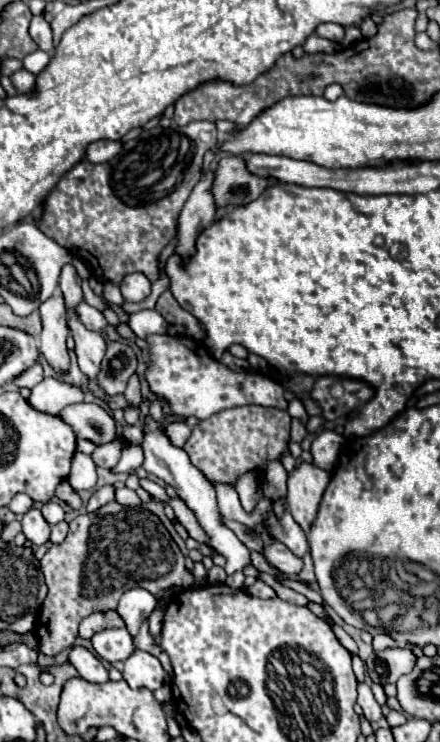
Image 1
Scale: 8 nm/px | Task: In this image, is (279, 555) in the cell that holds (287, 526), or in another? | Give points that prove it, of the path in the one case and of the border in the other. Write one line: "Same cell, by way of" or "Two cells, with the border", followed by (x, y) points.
Two cells, with the border (276, 541), (282, 542), (282, 545), (287, 546), (287, 548), (289, 548), (289, 550), (291, 550), (293, 554), (302, 557)

